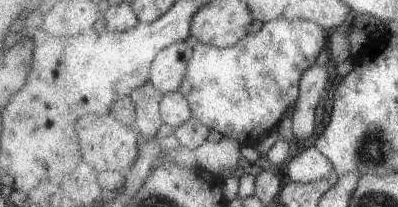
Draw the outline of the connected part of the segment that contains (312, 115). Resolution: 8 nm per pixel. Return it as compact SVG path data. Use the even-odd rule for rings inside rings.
M314 64L302 73L300 79L300 97L292 115L292 130L295 139L308 141L316 129L316 109L321 104L328 79L334 74L332 64L324 66Z

